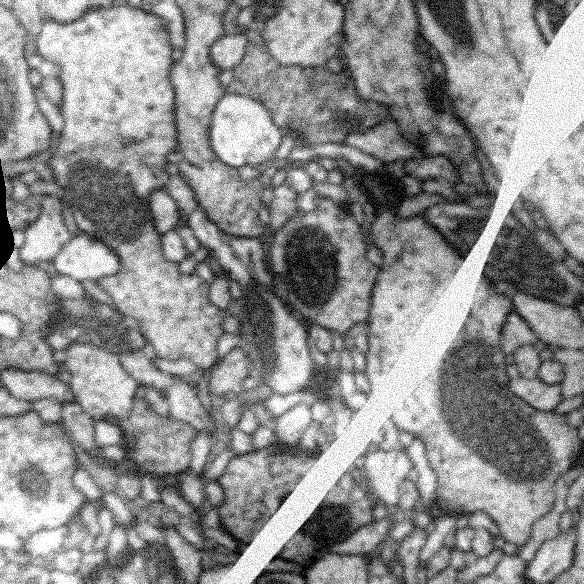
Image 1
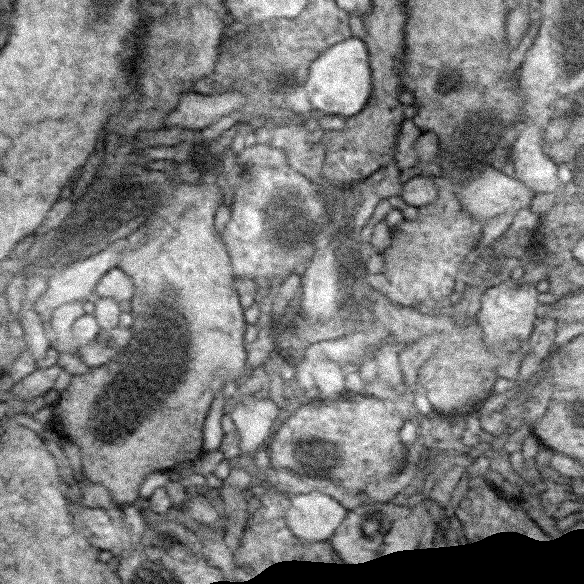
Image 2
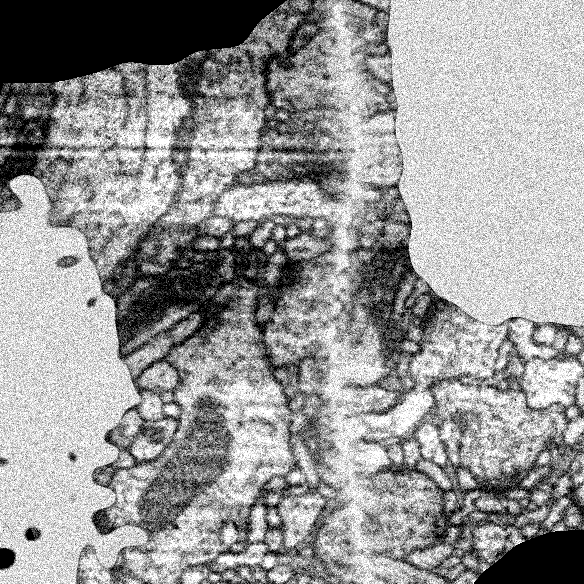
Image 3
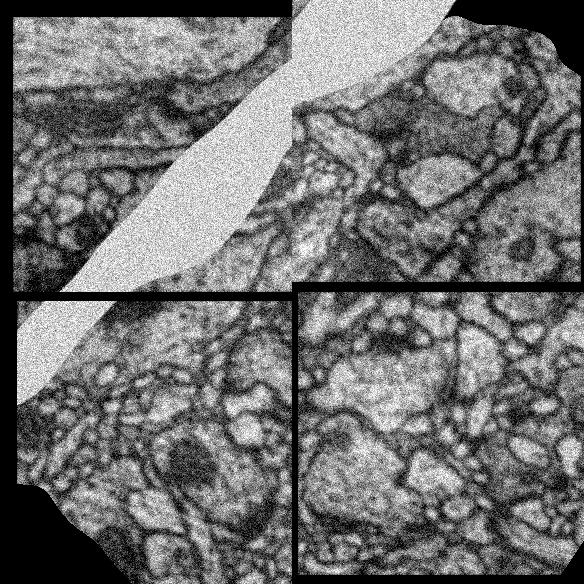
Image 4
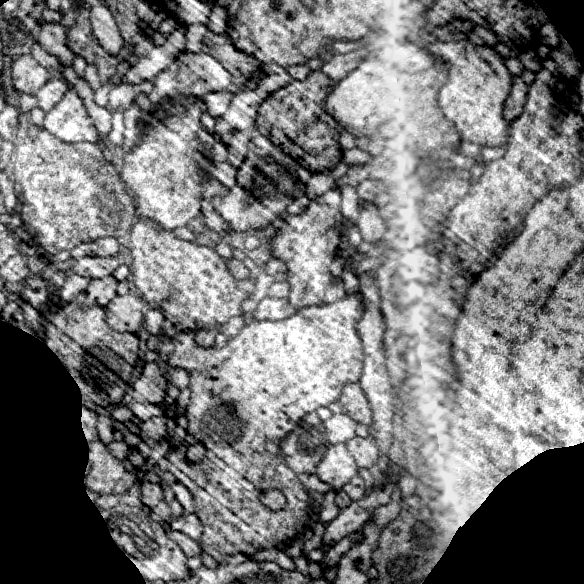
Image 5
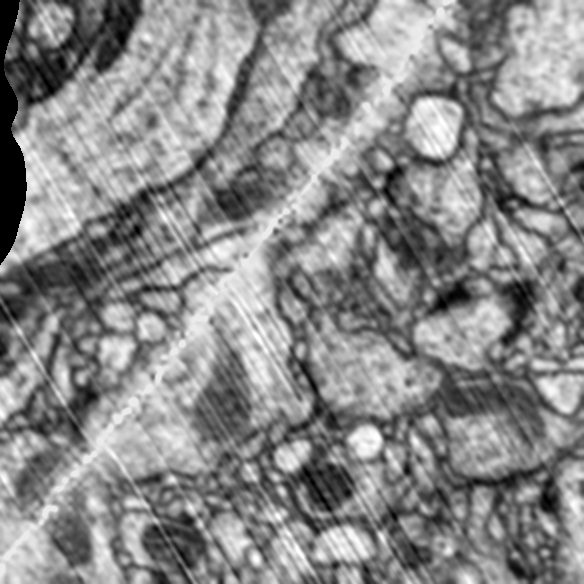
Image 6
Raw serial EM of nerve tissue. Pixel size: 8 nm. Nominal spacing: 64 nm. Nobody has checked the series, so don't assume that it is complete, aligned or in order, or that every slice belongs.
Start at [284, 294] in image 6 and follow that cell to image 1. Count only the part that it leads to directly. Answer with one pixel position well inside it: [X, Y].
[359, 332]

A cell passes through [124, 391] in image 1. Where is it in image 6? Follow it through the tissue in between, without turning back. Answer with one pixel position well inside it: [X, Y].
[565, 392]

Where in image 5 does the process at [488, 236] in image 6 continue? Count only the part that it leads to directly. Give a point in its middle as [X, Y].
[241, 112]

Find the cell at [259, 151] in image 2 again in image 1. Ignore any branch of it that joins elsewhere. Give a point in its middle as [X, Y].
[306, 202]

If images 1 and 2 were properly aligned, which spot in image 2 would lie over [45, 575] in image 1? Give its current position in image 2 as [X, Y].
[580, 503]

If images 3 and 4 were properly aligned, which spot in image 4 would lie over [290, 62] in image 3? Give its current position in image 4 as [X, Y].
[456, 60]

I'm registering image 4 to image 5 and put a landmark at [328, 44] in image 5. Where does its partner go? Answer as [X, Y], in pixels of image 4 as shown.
[493, 215]

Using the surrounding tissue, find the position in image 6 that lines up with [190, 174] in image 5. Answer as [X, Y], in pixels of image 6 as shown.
[453, 313]

